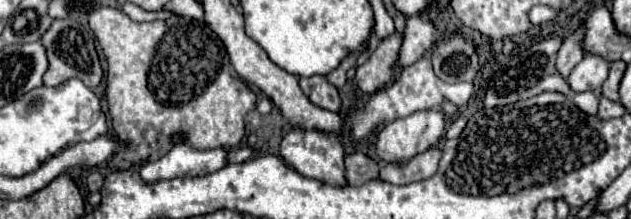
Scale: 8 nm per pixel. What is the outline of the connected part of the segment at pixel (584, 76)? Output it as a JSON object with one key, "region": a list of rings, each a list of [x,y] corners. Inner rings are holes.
{"region":[[[589,54],[573,68],[567,82],[575,94],[585,92],[585,90],[593,92],[597,86],[601,88],[601,84],[605,82],[607,70],[609,70],[609,64],[603,58]]]}

